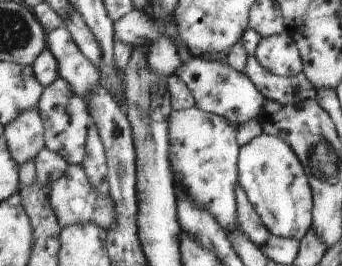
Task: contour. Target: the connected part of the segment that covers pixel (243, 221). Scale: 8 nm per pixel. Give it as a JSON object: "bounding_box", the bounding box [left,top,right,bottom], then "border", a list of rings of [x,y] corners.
{"bounding_box":[235,184,271,248],"border":[[[239,184],[236,185],[235,195],[239,231],[245,234],[258,248],[263,248],[271,235],[269,230],[263,225],[261,218],[253,205],[249,203],[247,195]]]}

